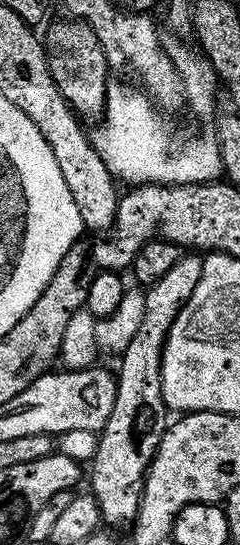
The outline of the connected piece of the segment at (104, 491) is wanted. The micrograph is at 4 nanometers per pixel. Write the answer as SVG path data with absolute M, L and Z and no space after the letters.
M197 252L182 253L177 262L163 272L160 280L144 291L143 320L131 344L127 344L119 356L121 367L115 370L115 404L111 408L111 416L107 416L107 424L99 432L95 456L87 466L88 489L95 496L106 527L132 523L141 503L145 472L155 456L159 440L163 440L169 428L171 418L161 395L161 353L171 324L175 322L175 316L179 316L191 292L195 292L199 276L203 276L202 255Z

